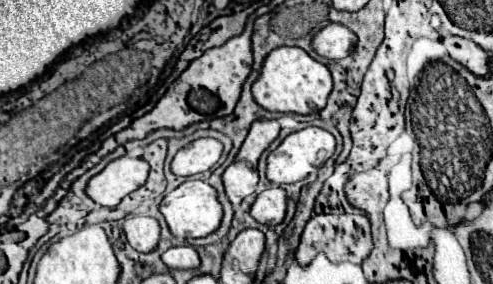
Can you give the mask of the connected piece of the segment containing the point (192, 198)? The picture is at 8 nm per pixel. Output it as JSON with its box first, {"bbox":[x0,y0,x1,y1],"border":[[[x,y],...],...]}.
{"bbox":[161,181,223,239],"border":[[[185,181],[175,191],[167,193],[161,203],[161,213],[177,239],[199,239],[217,231],[223,219],[223,207],[217,199],[217,191],[207,181]]]}

